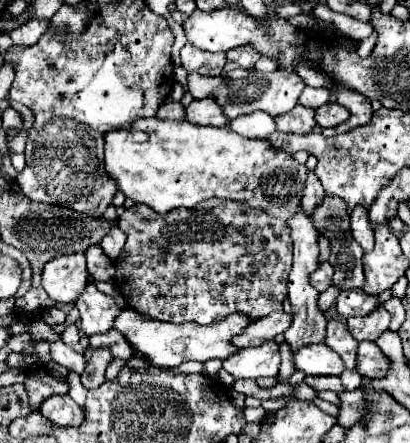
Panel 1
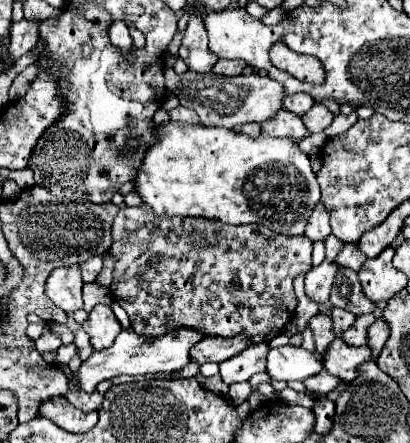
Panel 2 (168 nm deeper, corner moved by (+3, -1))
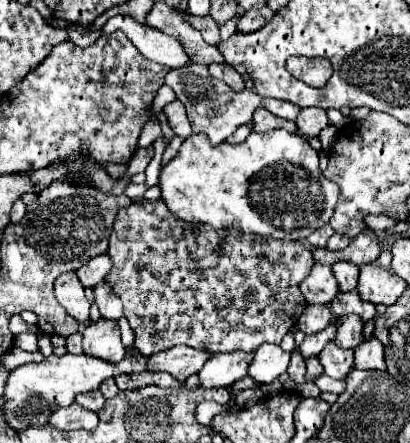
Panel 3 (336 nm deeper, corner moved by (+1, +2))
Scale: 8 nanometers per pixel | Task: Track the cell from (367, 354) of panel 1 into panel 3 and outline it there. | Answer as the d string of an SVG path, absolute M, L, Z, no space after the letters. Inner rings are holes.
M330 341L322 353L318 355L322 367L324 367L324 373L334 377L334 379L344 379L352 365L354 365L354 353L350 349L342 349L338 347L334 341Z

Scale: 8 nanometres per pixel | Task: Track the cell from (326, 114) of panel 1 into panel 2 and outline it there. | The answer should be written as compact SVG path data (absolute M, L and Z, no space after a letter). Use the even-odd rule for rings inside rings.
M314 104L302 118L304 118L304 124L306 124L308 132L320 132L328 124L332 124L334 114L324 104Z

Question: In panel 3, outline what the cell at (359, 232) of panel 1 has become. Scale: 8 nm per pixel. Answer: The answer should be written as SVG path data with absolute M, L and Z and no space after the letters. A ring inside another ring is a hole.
M340 261L340 263L332 265L332 271L334 271L336 279L338 279L338 285L340 285L342 293L356 289L356 285L358 285L358 267L356 265Z

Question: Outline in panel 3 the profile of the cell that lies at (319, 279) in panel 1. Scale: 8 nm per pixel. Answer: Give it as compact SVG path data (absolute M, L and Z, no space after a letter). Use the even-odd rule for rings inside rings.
M316 263L310 275L300 283L300 291L310 305L328 305L338 295L338 283L332 267Z

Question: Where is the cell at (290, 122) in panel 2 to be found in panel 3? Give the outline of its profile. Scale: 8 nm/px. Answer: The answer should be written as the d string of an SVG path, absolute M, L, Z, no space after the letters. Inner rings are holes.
M258 107L258 109L254 111L252 123L254 123L254 131L256 131L256 133L266 133L266 131L270 131L270 129L286 129L286 131L290 131L290 133L298 131L298 127L296 127L294 121L278 119L278 117L274 117L272 113L268 113L264 107Z

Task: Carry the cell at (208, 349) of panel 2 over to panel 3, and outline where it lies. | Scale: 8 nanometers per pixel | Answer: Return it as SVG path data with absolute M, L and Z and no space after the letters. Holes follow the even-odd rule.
M180 345L174 349L158 351L158 353L150 355L148 361L150 361L150 371L170 373L176 381L184 383L190 375L194 375L194 373L198 373L198 369L202 369L202 365L206 363L208 357L210 357L208 351Z

